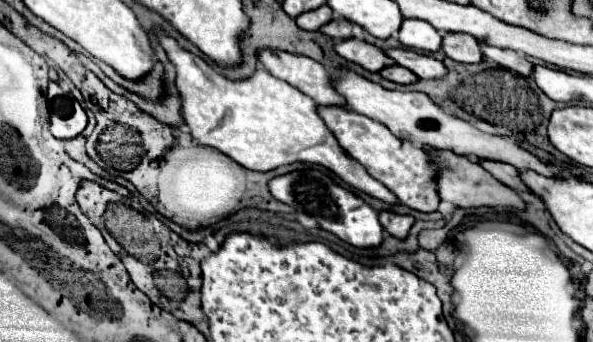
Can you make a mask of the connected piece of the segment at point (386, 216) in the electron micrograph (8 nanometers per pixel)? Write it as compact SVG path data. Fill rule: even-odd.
M380 212L380 224L390 236L404 240L408 236L412 224L414 224L414 218L412 216L400 216L394 212Z

